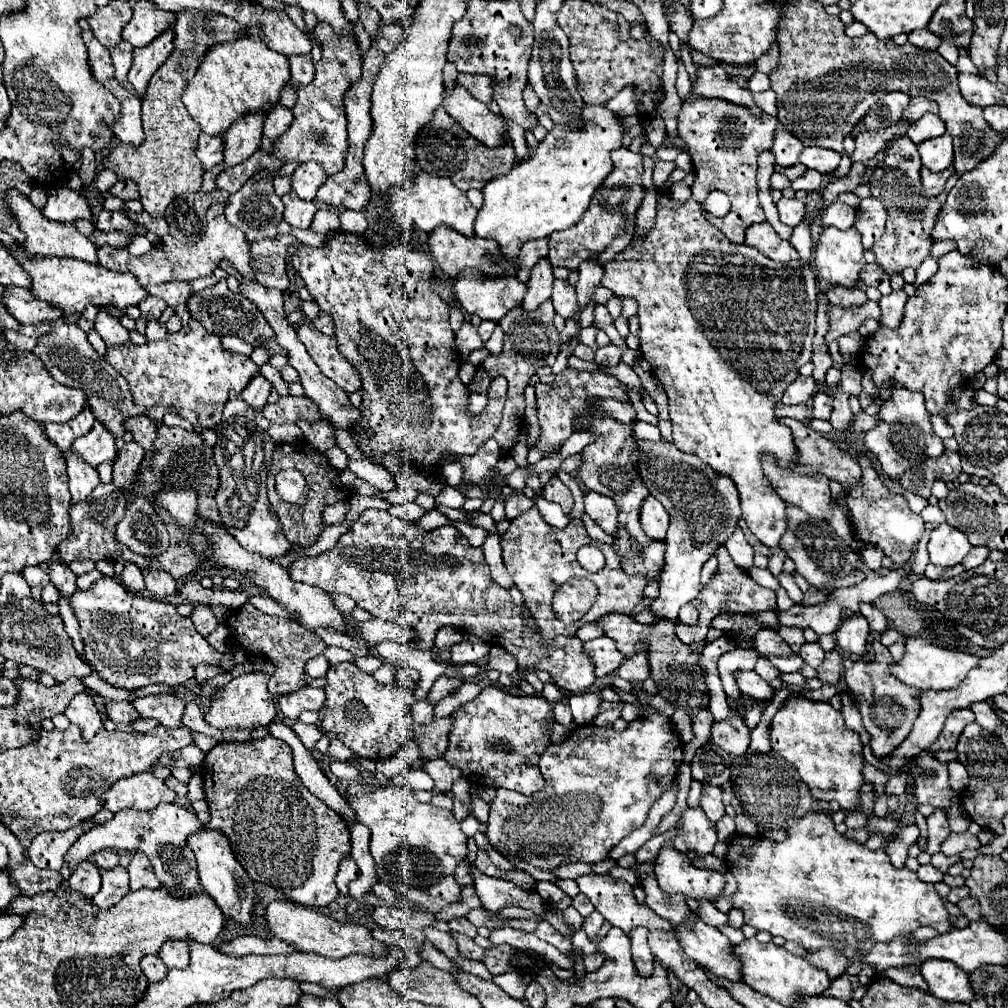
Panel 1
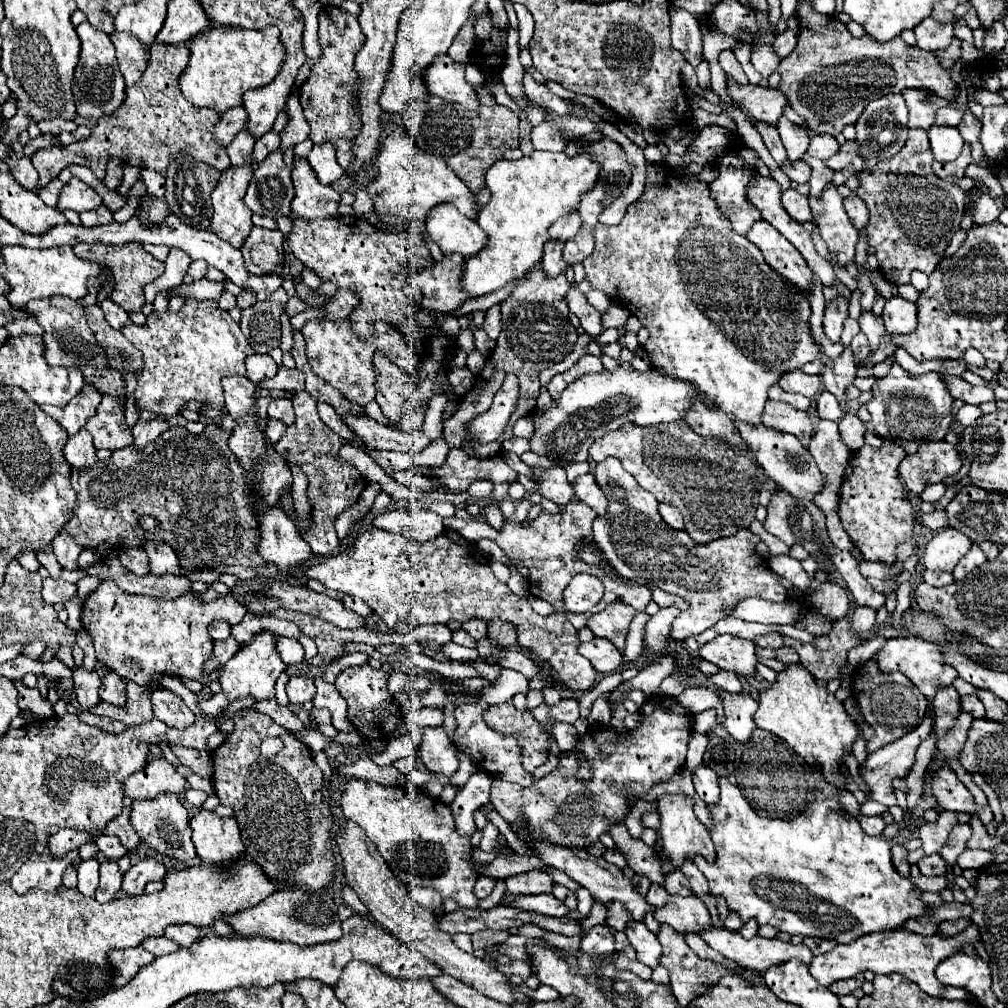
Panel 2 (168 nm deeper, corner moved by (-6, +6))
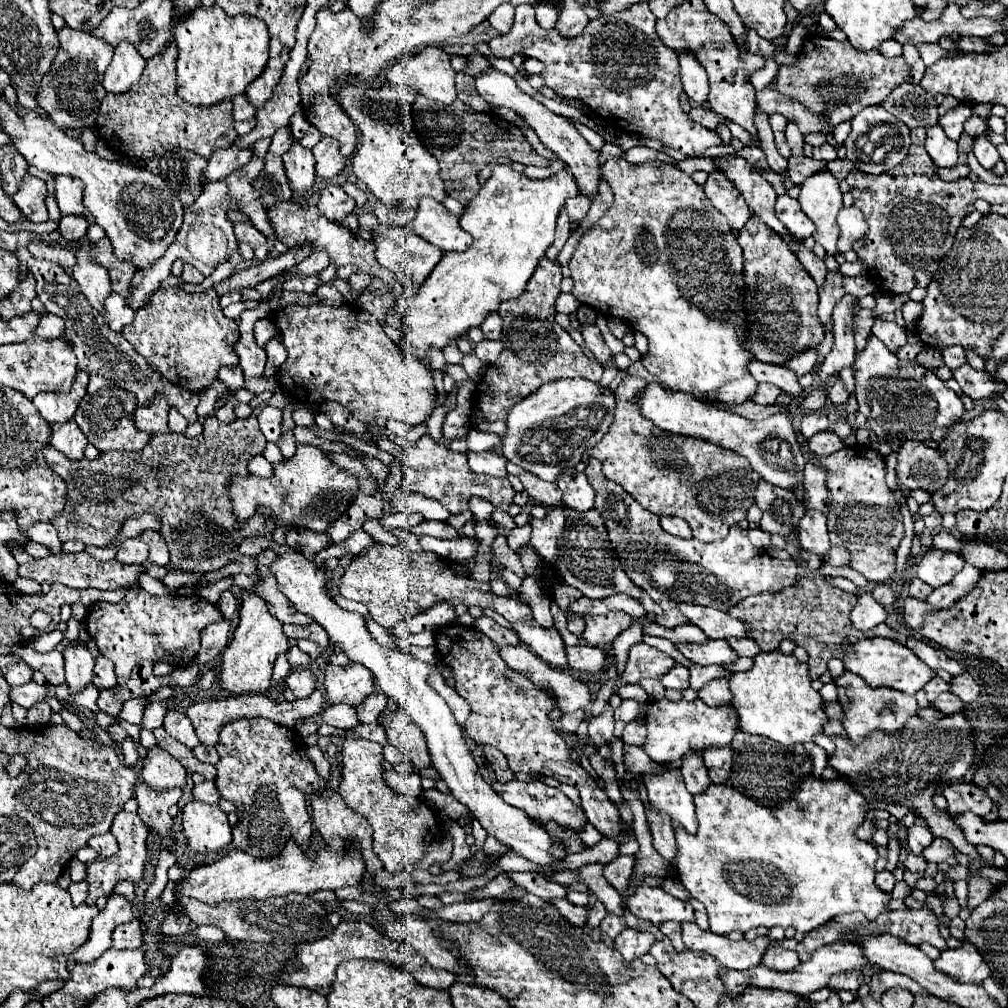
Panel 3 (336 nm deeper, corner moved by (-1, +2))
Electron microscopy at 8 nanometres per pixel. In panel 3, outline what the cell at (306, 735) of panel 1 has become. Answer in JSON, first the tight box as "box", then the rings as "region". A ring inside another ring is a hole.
{"box":[320,704,358,728],"region":[[[332,704],[332,706],[324,708],[324,712],[320,714],[320,720],[324,724],[336,726],[336,728],[356,728],[358,726],[356,710],[346,704]]]}

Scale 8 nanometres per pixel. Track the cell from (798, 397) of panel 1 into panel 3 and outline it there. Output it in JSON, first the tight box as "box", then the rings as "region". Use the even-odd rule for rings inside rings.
{"box":[750,360,804,398],"region":[[[754,360],[754,362],[750,362],[750,374],[754,374],[754,378],[758,382],[768,382],[768,384],[774,384],[774,386],[782,388],[792,398],[798,398],[802,394],[802,390],[804,390],[800,386],[800,382],[798,382],[798,374],[794,374],[786,366],[766,364],[766,362]]]}

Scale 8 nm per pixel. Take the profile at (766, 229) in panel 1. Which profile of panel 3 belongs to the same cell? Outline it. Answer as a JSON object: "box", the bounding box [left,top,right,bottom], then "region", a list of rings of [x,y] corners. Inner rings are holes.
{"box":[738,218,822,364],"region":[[[750,218],[738,232],[738,244],[744,252],[746,270],[746,302],[750,320],[750,346],[754,358],[770,364],[784,364],[806,348],[822,342],[822,324],[818,322],[818,286],[806,274],[800,260],[760,218]]]}

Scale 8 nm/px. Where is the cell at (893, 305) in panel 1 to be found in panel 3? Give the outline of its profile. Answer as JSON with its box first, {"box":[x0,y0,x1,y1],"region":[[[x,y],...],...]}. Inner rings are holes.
{"box":[872,320,906,352],"region":[[[876,320],[872,326],[872,334],[882,340],[892,352],[896,352],[900,346],[906,344],[906,330],[898,326],[896,322],[886,322],[886,320]]]}

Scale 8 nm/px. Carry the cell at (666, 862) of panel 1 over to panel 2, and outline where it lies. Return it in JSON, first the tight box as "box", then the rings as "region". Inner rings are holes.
{"box":[657,794,713,868],"region":[[[663,794],[657,798],[657,812],[661,816],[661,842],[665,846],[665,856],[679,868],[685,858],[693,858],[701,852],[701,848],[713,848],[713,840],[709,836],[709,830],[697,820],[693,812],[693,796],[689,794]]]}

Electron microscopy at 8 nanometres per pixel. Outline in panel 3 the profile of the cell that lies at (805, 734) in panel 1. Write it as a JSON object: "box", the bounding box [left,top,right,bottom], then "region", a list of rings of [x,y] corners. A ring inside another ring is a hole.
{"box":[730,650,830,750],"region":[[[780,650],[760,652],[748,672],[736,672],[730,678],[730,690],[740,718],[740,730],[772,738],[788,750],[798,742],[814,742],[814,736],[822,734],[822,726],[830,720],[822,696],[810,686],[808,664],[798,662],[792,654],[780,654]]]}

